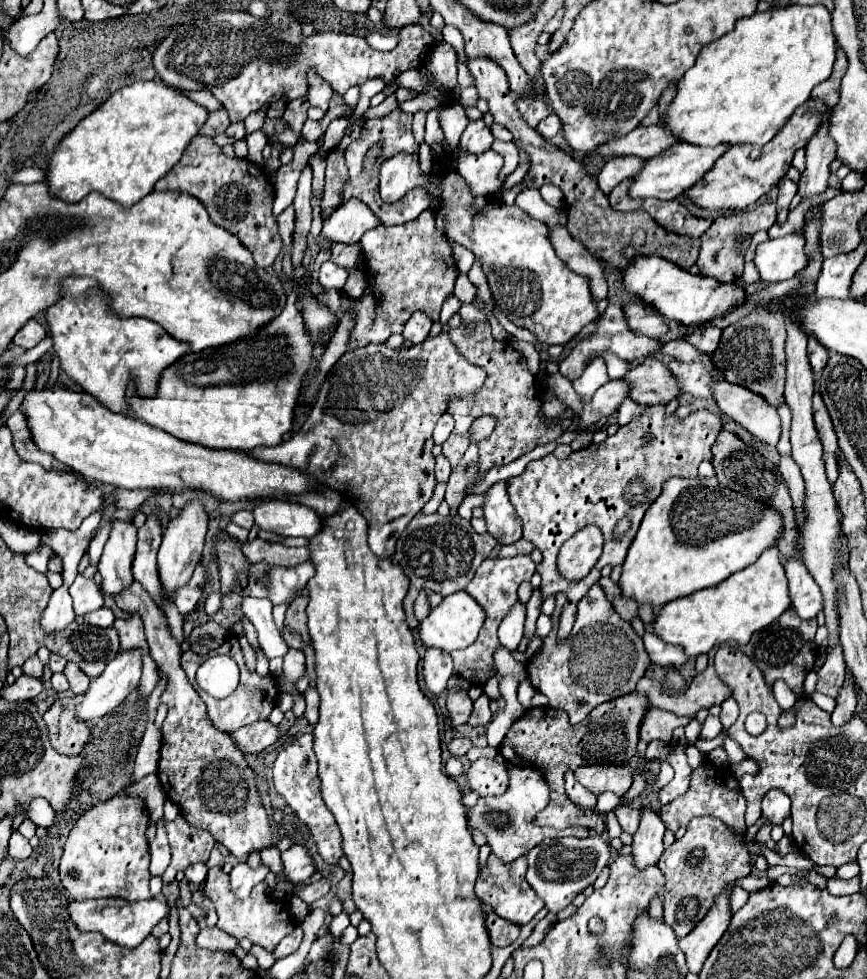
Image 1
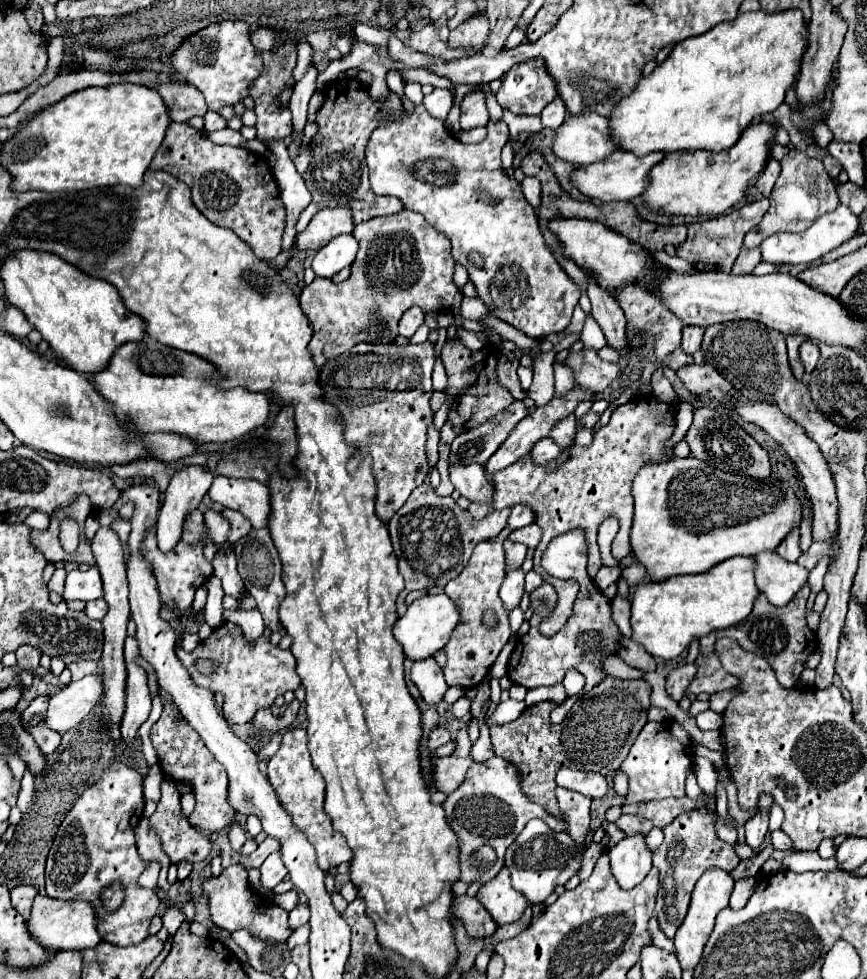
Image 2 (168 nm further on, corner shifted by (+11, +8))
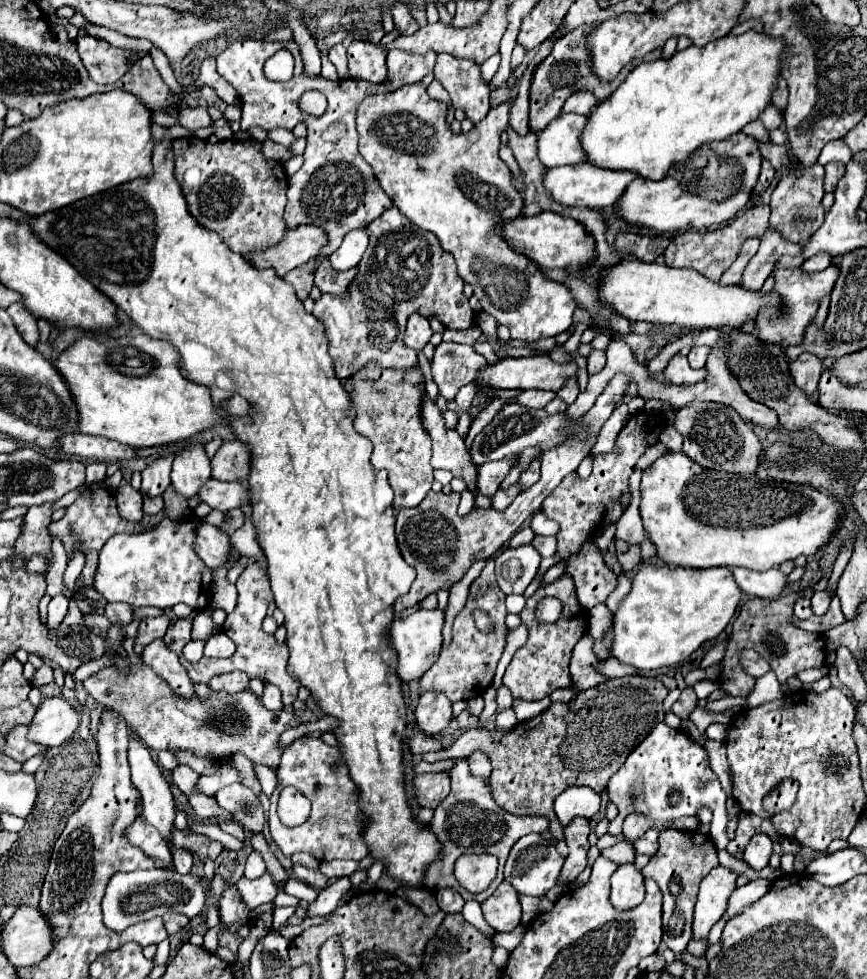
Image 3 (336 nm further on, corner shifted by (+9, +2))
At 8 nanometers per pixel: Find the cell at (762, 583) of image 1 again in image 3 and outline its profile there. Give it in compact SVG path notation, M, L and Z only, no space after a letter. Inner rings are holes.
M642 566L634 580L626 598L620 602L614 612L614 642L612 656L622 664L630 664L636 670L658 670L664 666L674 666L686 660L692 652L696 652L706 640L718 638L718 634L728 626L734 610L740 602L742 590L734 582L730 568L706 568L706 570L690 570L676 566Z

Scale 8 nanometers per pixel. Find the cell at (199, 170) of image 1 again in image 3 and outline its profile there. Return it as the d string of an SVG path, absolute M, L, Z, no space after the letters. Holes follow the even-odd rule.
M178 138L174 140L176 154L176 180L188 200L188 212L196 218L200 226L216 232L224 244L248 256L254 250L266 250L278 244L286 232L284 206L286 206L286 172L284 164L270 160L262 154L262 142L256 140L220 140L216 144L198 138Z

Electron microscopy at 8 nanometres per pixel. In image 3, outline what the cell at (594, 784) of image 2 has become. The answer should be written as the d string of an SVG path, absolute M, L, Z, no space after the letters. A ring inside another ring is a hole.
M572 786L556 798L554 810L562 828L566 828L576 816L592 818L600 810L600 796L586 786Z

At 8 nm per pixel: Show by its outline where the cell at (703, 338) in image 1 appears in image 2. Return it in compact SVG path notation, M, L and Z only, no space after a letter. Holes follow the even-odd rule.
M684 326L682 328L682 350L692 354L696 358L698 364L702 364L702 356L700 356L700 342L704 336L704 328L696 328L696 326Z

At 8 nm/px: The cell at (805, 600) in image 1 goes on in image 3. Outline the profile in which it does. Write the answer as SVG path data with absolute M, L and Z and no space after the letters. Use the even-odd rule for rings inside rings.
M732 568L732 574L740 590L752 598L774 598L786 586L786 576L778 568L770 568L766 572Z

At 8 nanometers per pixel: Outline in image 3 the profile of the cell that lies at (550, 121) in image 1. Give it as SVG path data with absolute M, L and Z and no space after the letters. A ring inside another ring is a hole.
M578 92L578 94L572 94L568 100L566 100L566 104L564 104L564 108L562 108L562 112L576 112L576 114L588 114L594 106L596 106L596 96L592 94L592 92Z

